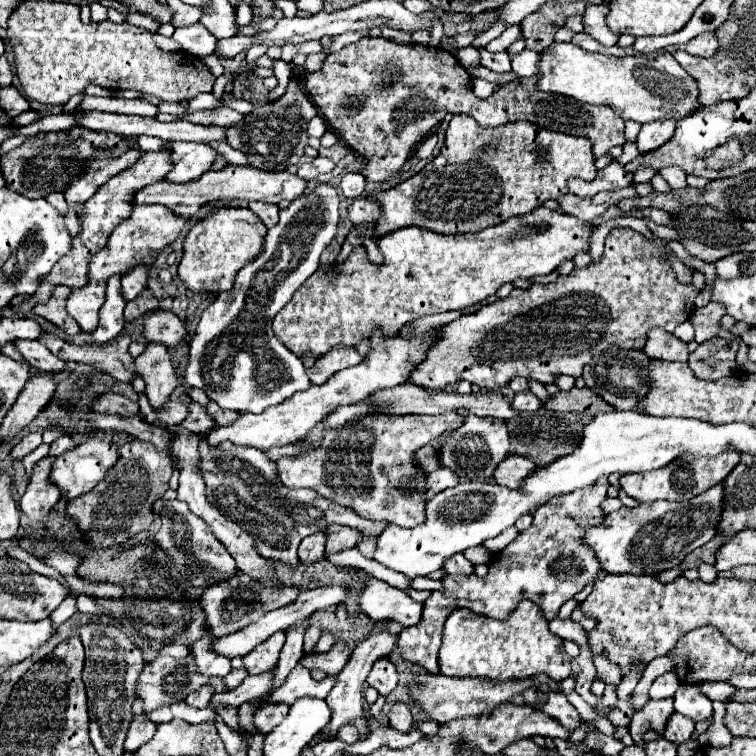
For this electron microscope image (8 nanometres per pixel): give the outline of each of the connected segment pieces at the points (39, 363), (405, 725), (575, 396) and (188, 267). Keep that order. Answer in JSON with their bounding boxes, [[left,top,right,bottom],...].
[[15,340,65,372],[389,702,413,732],[543,388,613,416],[179,208,265,292]]

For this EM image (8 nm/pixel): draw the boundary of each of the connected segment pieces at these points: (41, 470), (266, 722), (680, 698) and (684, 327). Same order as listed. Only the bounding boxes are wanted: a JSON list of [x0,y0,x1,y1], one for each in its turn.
[[19,456,61,522],[253,704,289,734],[674,684,713,720],[674,320,694,343]]

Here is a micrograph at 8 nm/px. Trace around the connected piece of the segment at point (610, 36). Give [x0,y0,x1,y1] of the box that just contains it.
[583,4,619,46]

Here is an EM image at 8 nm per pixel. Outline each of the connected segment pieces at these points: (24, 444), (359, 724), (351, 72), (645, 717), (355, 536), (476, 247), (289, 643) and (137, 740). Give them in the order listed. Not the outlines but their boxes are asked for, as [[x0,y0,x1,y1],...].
[[13,432,41,458],[327,632,395,740],[305,36,625,182],[629,698,673,746],[327,524,361,552],[273,206,591,358],[273,620,309,690],[125,714,157,752]]

